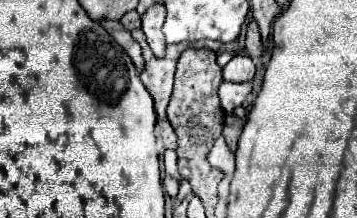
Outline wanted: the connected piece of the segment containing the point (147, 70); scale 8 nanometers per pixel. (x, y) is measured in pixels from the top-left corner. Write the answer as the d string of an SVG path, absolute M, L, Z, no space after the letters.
M141 29L134 31L132 37L140 43L142 47L142 55L146 61L144 71L140 73L142 83L146 85L148 93L154 99L154 109L156 109L156 125L158 125L158 133L162 137L162 143L166 149L176 149L176 133L172 129L172 125L166 119L166 105L170 101L170 93L172 93L172 85L174 85L174 71L176 71L176 61L180 57L180 53L186 47L196 47L196 45L188 45L188 43L178 43L178 45L168 45L166 47L166 57L158 59L152 55L152 51L146 45L145 35Z

